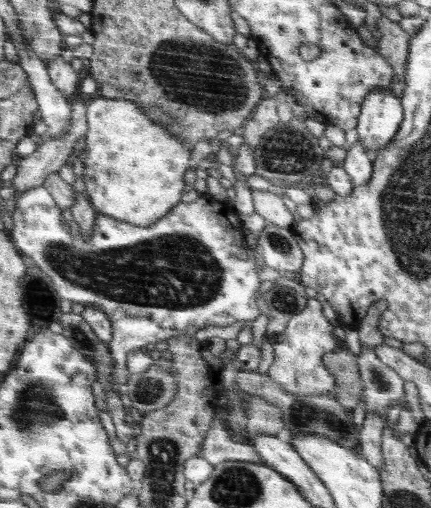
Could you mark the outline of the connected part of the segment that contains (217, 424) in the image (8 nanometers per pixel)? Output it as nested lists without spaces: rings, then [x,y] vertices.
[[[221,405],[215,413],[213,427],[207,431],[205,439],[200,445],[199,455],[211,465],[223,463],[224,461],[244,461],[262,463],[262,457],[250,448],[237,447],[229,437],[226,430],[225,415],[221,411],[225,405]]]

